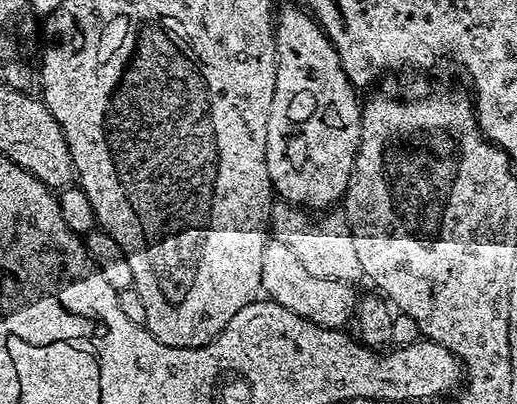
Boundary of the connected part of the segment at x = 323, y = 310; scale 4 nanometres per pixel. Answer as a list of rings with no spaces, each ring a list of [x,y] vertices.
[[[268,238],[264,252],[261,253],[261,285],[262,294],[272,303],[289,309],[289,313],[297,313],[297,317],[308,319],[322,327],[336,329],[346,328],[352,322],[357,304],[357,295],[351,292],[352,288],[341,281],[332,279],[318,279],[301,265],[297,253],[289,249],[279,239]]]

